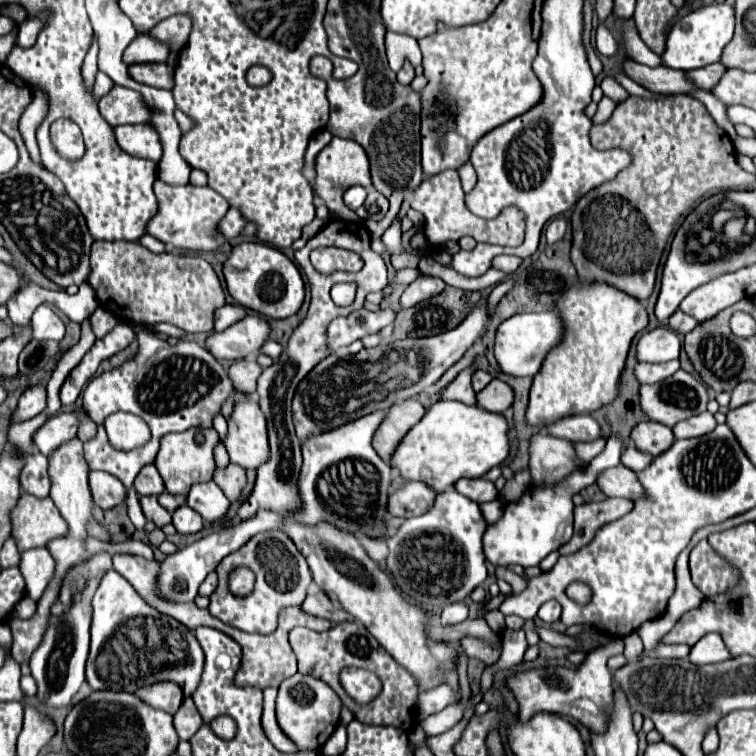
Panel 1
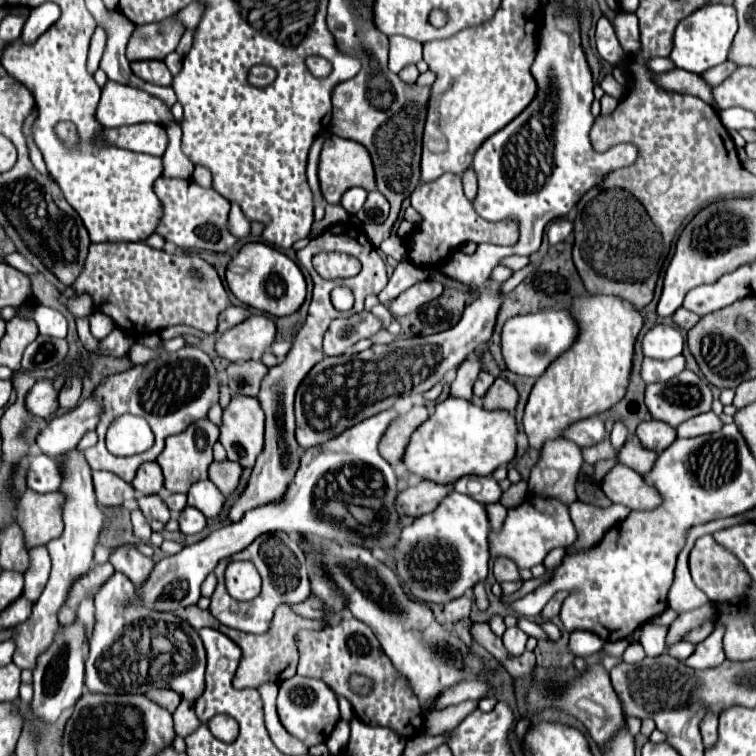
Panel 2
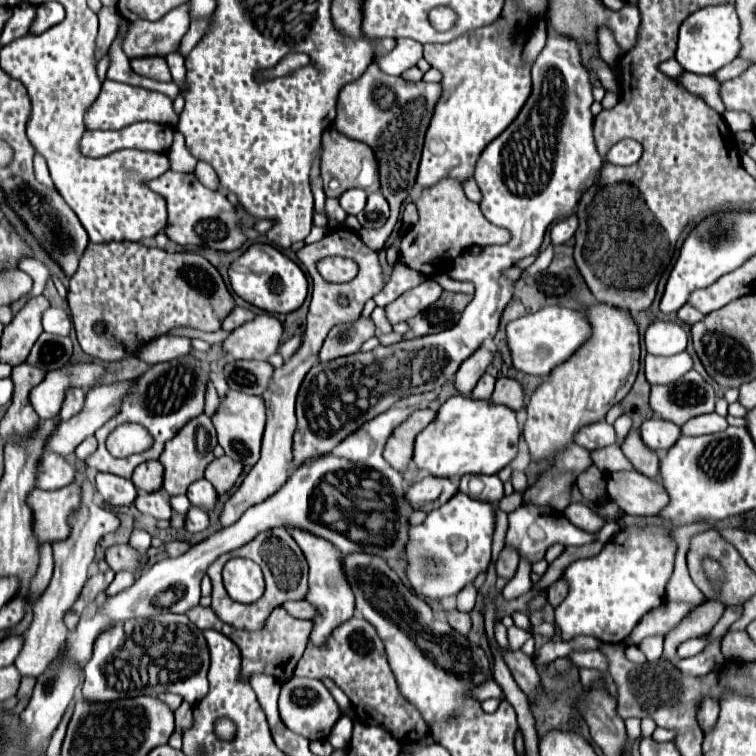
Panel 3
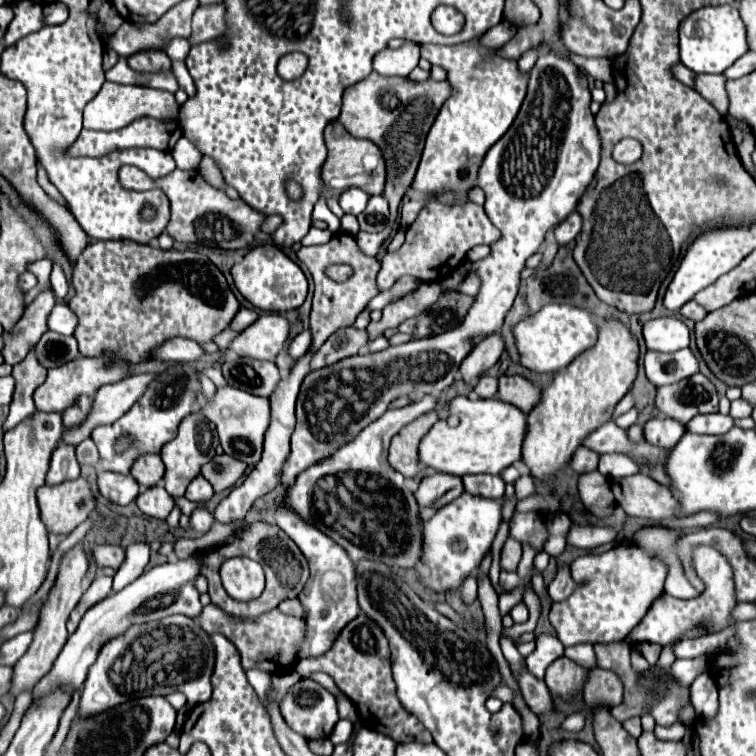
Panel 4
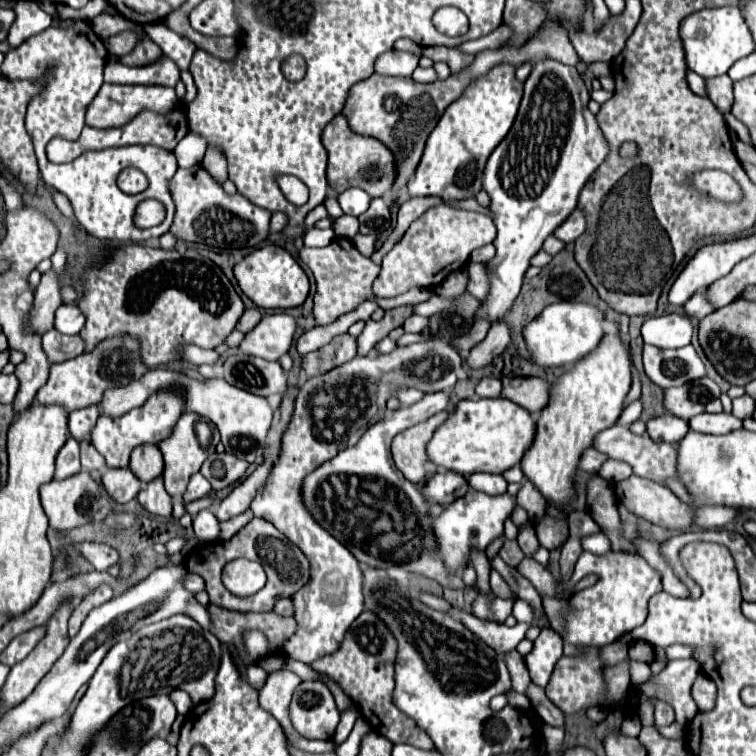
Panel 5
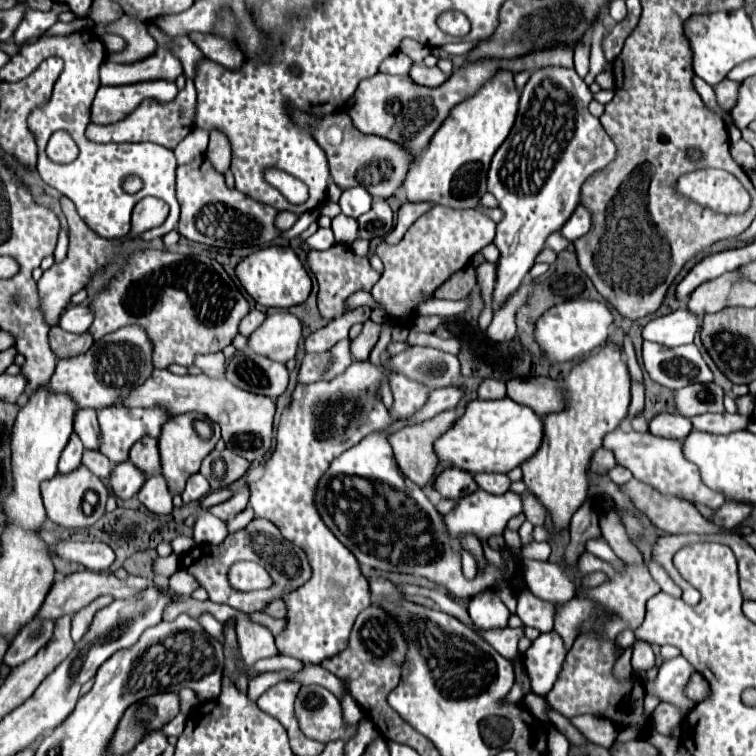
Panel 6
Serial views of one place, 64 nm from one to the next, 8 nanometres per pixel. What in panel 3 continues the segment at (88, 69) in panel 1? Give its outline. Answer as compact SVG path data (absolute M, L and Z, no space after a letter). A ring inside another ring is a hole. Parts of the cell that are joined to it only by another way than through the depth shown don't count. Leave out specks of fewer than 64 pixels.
M102 6L98 12L98 18L100 18L100 30L98 30L98 38L96 38L96 56L100 60L102 54L106 54L108 48L112 46L122 18L120 18L116 6Z

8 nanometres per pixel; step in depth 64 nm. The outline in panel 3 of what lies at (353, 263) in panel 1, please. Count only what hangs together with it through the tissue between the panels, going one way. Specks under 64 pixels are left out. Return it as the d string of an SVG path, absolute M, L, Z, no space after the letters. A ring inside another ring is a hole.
M326 258L322 260L318 270L330 282L348 282L358 274L358 266L352 260L344 258Z

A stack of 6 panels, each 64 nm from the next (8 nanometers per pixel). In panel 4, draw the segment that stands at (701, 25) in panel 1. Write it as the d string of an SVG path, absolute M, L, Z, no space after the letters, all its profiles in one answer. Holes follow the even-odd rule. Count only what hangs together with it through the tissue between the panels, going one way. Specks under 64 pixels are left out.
M706 6L692 12L680 24L680 60L696 74L722 74L748 52L746 26L736 6Z

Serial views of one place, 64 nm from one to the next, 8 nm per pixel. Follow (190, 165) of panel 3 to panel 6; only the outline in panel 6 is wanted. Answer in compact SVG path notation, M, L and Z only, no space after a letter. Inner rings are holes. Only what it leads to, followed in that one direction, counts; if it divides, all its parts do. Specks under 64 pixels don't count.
M194 128L174 148L174 156L176 156L178 164L184 164L184 162L192 160L192 156L198 156L200 152L206 152L206 146L208 146L208 132L206 130L200 130L200 128Z

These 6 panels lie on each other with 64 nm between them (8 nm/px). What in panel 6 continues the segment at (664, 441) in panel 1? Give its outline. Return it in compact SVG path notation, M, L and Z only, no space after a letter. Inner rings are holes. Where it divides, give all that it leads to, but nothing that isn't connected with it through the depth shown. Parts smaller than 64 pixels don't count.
M664 412L650 422L650 432L660 438L674 438L684 440L692 432L692 422L682 414Z

